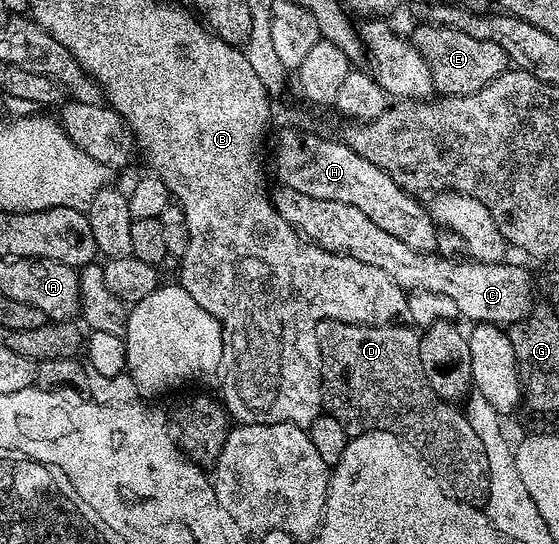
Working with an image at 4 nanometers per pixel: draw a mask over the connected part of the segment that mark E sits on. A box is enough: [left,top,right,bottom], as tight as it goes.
[409,25,509,96]

